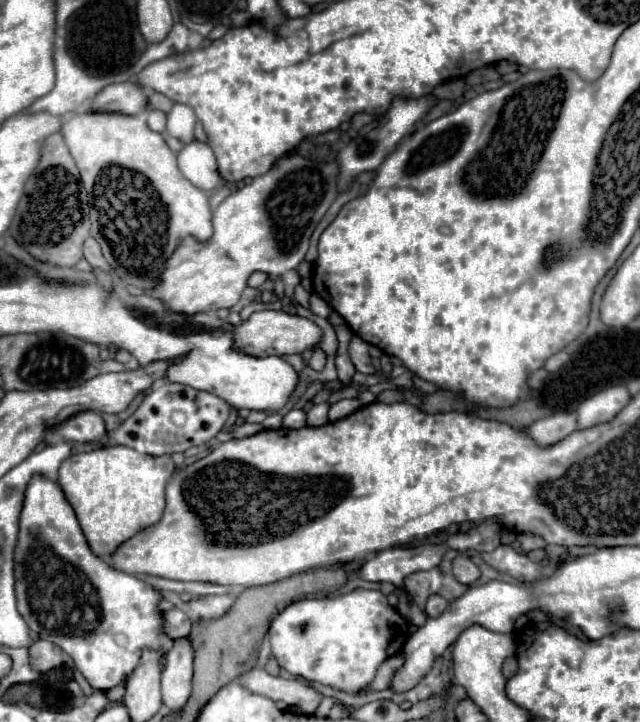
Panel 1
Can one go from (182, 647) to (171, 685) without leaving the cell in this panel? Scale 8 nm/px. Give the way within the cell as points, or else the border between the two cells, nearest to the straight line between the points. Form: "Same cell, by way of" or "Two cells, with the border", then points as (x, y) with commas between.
Same cell, by way of (184, 663)

